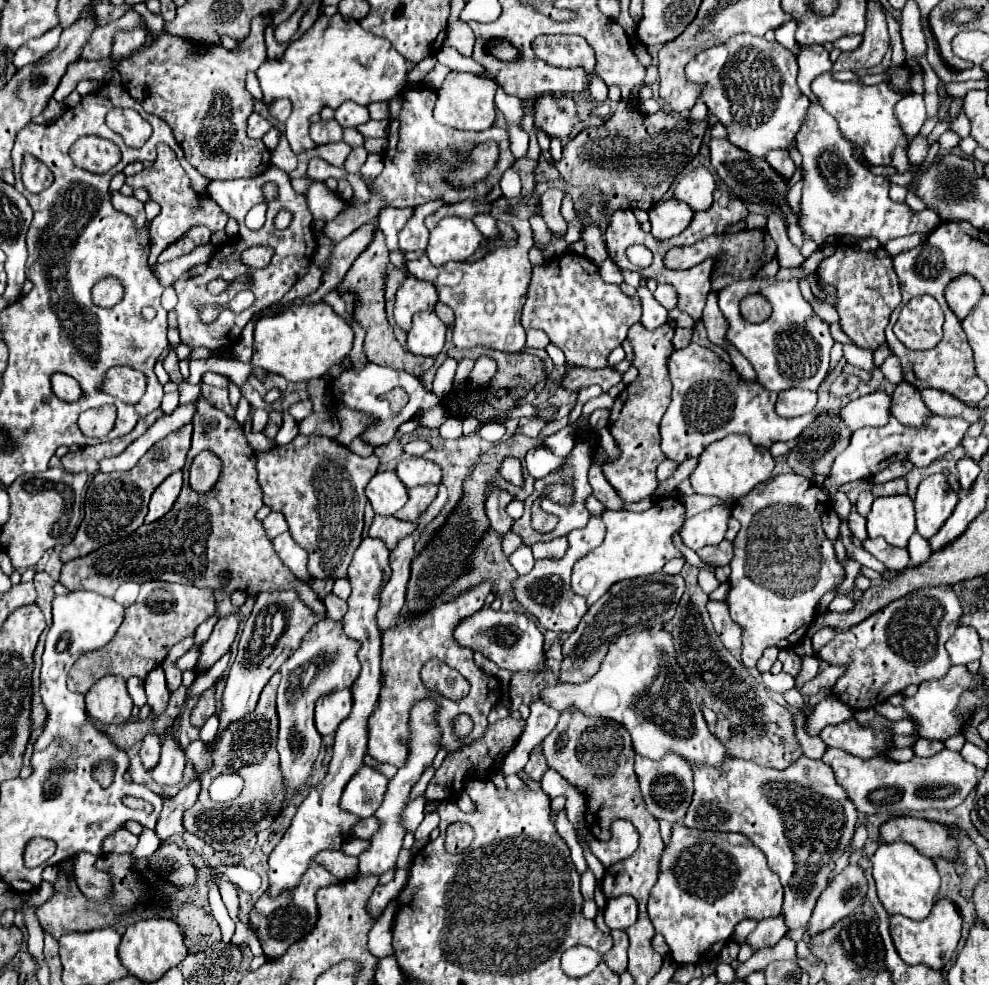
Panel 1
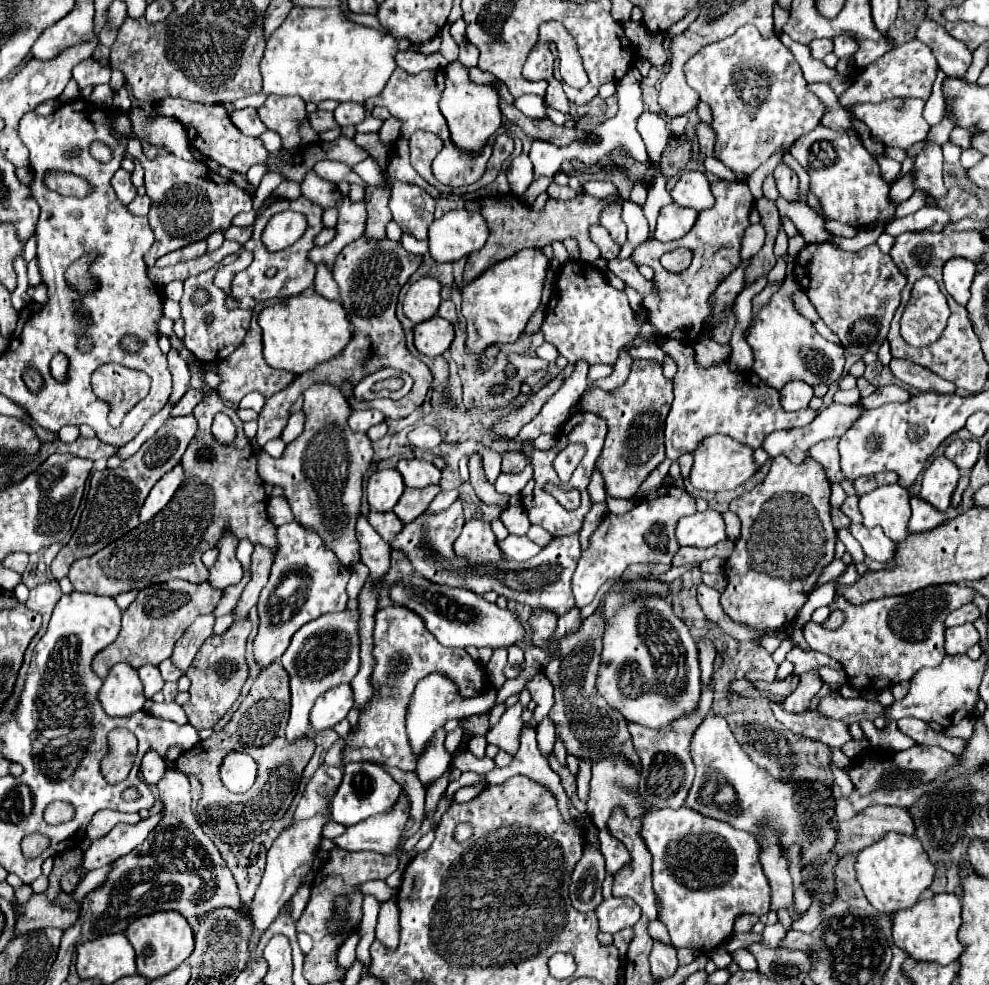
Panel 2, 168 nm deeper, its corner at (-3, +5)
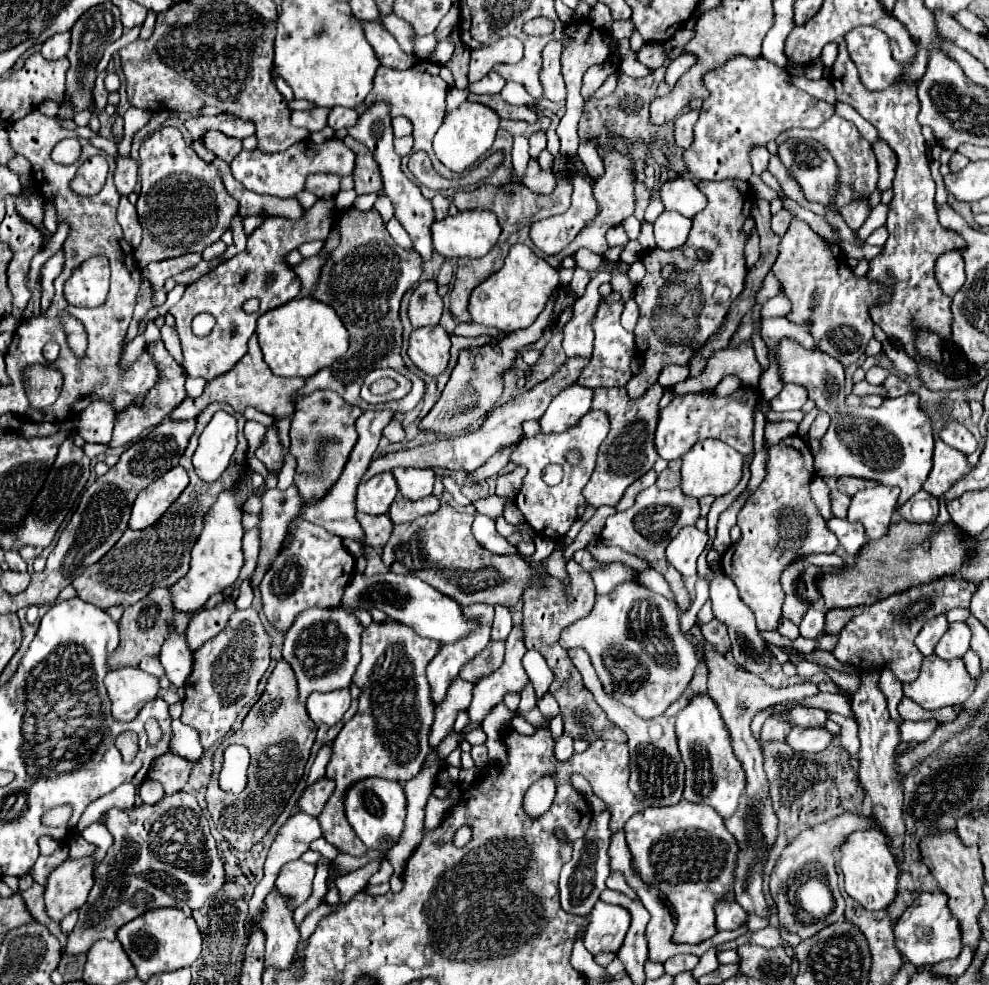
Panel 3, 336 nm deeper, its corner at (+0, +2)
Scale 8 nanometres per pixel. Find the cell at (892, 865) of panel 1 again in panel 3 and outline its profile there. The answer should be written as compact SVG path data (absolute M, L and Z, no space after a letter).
M880 830L850 834L846 844L840 848L840 868L848 896L862 904L866 910L884 910L898 896L900 866L888 848L888 838Z

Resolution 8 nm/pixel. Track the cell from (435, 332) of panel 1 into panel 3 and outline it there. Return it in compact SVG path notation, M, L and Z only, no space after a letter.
M436 324L426 328L416 328L410 334L408 356L416 368L430 376L438 376L446 370L450 360L450 336L448 332Z

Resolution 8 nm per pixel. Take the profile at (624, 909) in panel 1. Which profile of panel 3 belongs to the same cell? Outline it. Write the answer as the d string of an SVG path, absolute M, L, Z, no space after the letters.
M598 900L590 912L590 926L584 934L584 946L590 954L618 952L628 928L630 914L626 908Z

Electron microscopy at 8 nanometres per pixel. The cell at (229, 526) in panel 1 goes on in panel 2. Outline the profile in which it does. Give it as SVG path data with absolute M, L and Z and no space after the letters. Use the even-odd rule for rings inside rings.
M193 361L189 369L193 373L191 387L205 391L205 397L193 411L199 423L199 431L181 459L181 465L185 469L185 483L181 483L171 503L167 503L165 509L157 513L151 521L141 523L99 553L75 561L67 575L75 591L117 597L119 593L145 589L149 585L165 583L169 579L203 583L209 573L201 561L201 555L209 547L213 547L227 529L231 529L239 539L249 537L251 543L261 543L277 549L277 527L267 517L267 495L263 489L263 481L257 475L257 459L253 447L243 433L243 421L237 417L237 409L227 407L213 389L203 385L199 375L199 361ZM219 411L227 413L237 425L237 439L229 447L217 445L217 441L211 437L211 421L213 415ZM203 449L211 453L209 461L199 455Z

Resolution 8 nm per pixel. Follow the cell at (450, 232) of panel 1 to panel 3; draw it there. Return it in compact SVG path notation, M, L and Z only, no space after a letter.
M478 210L458 212L456 216L446 216L444 220L432 224L434 250L446 260L482 258L494 248L498 236L500 236L500 226L498 226L498 220L494 218L494 214L490 214L490 212L478 212Z

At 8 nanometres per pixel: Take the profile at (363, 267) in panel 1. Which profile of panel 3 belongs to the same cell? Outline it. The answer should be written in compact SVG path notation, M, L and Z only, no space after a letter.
M346 136L344 144L350 150L354 150L354 154L356 154L356 170L354 170L354 178L356 178L354 188L356 192L376 192L378 196L384 196L380 166L374 160L374 154L364 144L354 140L352 136Z

